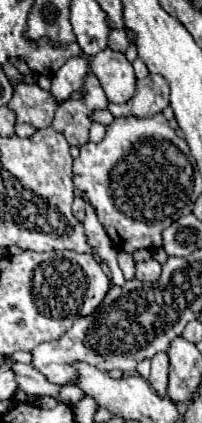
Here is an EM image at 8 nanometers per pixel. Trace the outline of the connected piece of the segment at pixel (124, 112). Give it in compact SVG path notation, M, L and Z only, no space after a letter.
M148 74L144 80L138 80L136 94L126 104L110 104L108 110L112 116L138 116L150 118L160 114L168 106L168 84L158 74Z

